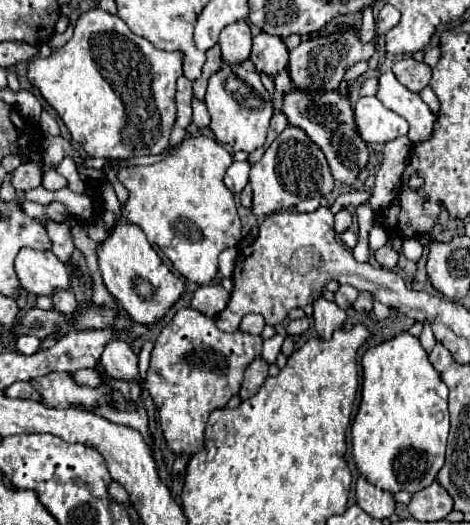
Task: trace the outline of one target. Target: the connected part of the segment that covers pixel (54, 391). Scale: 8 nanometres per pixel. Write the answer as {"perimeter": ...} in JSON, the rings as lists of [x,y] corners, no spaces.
{"perimeter":[[[50,373],[30,383],[42,395],[42,403],[46,407],[66,409],[70,405],[90,411],[94,405],[112,401],[108,385],[102,385],[102,391],[94,391],[92,387],[78,387],[68,373]]]}

